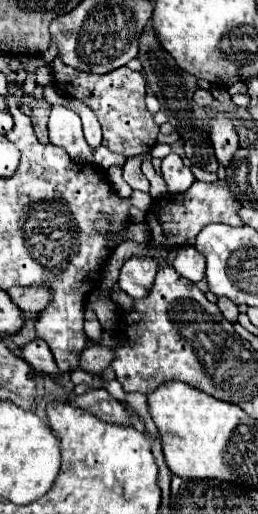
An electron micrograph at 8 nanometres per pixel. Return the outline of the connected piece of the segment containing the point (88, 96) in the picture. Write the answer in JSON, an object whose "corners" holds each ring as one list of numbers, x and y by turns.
{"corners":[[58,57,54,59,52,69,54,69,56,87,62,93,72,97,78,97,80,93,80,99,96,113,104,131,104,141,102,141,104,147,124,157,150,153,160,133,160,127,154,123,152,113,146,109,146,103,144,103,146,81,142,73,130,71,128,67,120,67,118,71,110,71,110,75,90,75,90,73,82,73,82,71,74,71,72,67,66,67]]}

